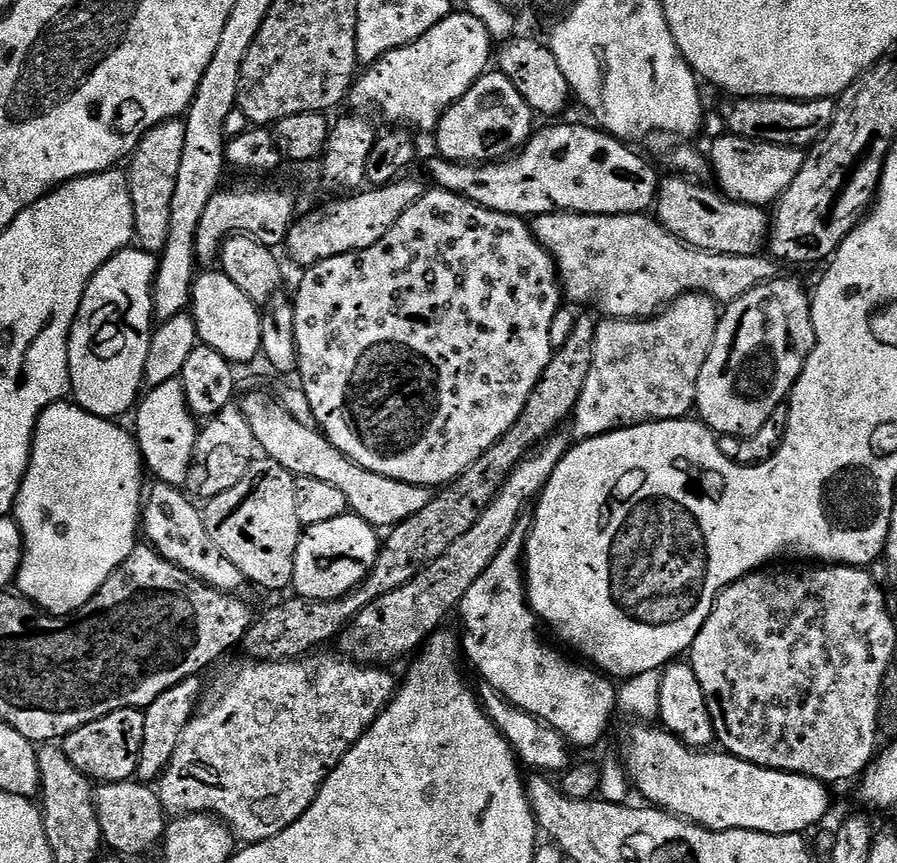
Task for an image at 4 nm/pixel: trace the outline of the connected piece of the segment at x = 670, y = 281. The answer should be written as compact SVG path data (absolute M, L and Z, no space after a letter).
M551 212L535 217L530 227L536 241L551 254L556 264L563 295L567 299L569 296L573 305L593 304L597 313L604 312L600 314L614 320L646 320L663 312L688 292L703 292L717 302L731 302L754 285L775 280L778 275L777 265L767 255L727 256L691 248L676 236L671 236L659 220L648 214L626 214L617 218L602 214Z

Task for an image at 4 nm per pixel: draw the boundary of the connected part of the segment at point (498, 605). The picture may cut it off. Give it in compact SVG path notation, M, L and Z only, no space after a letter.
M522 518L518 526L514 526L514 534L510 534L502 550L498 550L494 562L490 562L490 566L482 570L478 582L474 582L470 590L466 590L458 609L460 624L464 627L462 652L466 660L468 656L469 662L476 667L477 674L481 676L479 679L494 690L498 690L498 694L502 694L511 704L518 706L518 710L537 716L539 720L549 724L555 732L561 732L569 745L576 747L577 744L580 748L588 748L603 738L604 731L612 720L612 711L617 711L618 688L605 673L587 663L575 664L574 661L567 660L559 652L561 651L559 647L551 648L540 637L541 625L528 604L526 581L522 571L524 546L528 542L529 531L529 521Z

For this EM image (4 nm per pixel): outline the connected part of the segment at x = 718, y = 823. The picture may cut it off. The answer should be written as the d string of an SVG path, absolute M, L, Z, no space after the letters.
M637 723L637 728L633 732L628 732L624 736L624 741L620 744L619 759L622 761L624 771L628 773L628 779L631 787L636 788L645 796L649 805L663 808L666 812L672 812L675 816L681 816L683 820L693 820L695 824L701 824L704 828L708 828L711 832L725 832L726 830L754 830L755 832L765 832L766 834L794 834L799 832L801 834L807 833L807 828L812 828L824 815L828 812L828 807L831 806L832 800L828 797L830 792L829 785L824 784L820 780L815 780L809 776L802 774L794 774L793 772L779 772L778 770L770 770L763 768L757 764L751 764L745 760L740 760L736 756L730 756L723 750L693 750L687 748L684 743L676 736L672 736L669 732L665 732L660 726L647 726L645 723Z

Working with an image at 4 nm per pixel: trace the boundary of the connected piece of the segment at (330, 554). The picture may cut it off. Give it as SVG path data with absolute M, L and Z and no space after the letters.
M355 514L303 529L294 554L292 588L295 595L302 600L337 600L354 590L370 574L381 543L377 529Z

